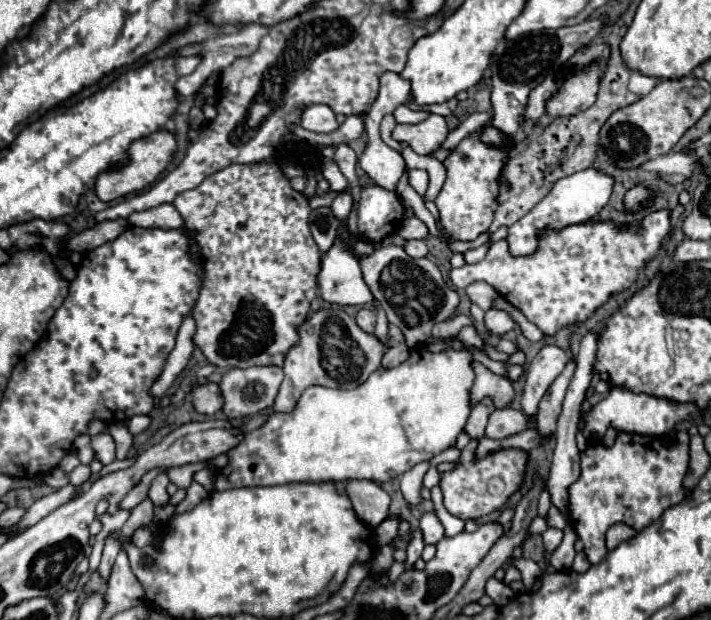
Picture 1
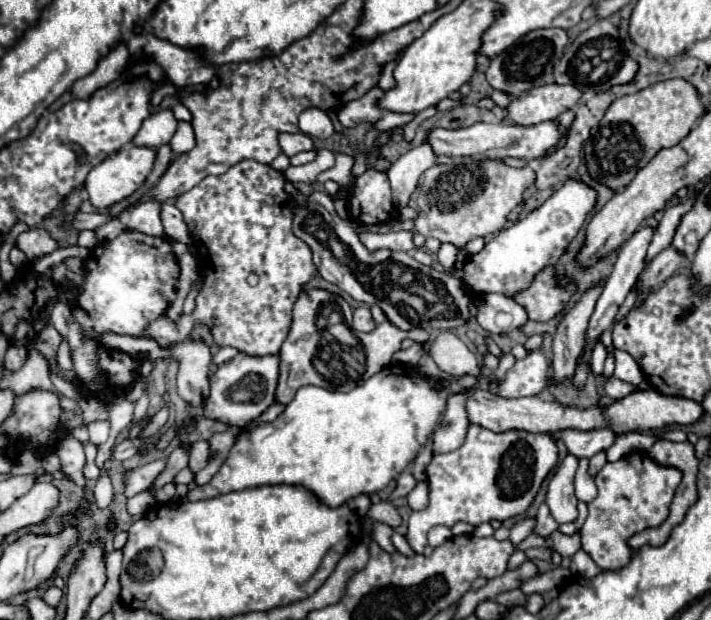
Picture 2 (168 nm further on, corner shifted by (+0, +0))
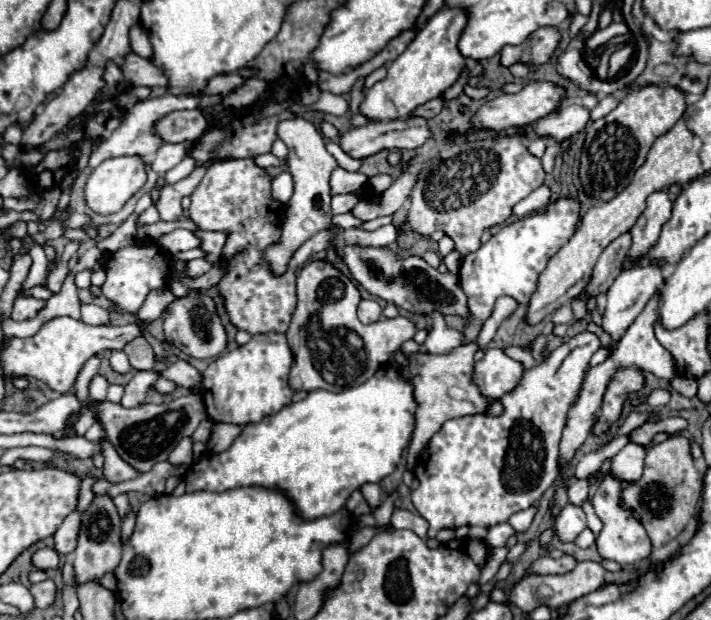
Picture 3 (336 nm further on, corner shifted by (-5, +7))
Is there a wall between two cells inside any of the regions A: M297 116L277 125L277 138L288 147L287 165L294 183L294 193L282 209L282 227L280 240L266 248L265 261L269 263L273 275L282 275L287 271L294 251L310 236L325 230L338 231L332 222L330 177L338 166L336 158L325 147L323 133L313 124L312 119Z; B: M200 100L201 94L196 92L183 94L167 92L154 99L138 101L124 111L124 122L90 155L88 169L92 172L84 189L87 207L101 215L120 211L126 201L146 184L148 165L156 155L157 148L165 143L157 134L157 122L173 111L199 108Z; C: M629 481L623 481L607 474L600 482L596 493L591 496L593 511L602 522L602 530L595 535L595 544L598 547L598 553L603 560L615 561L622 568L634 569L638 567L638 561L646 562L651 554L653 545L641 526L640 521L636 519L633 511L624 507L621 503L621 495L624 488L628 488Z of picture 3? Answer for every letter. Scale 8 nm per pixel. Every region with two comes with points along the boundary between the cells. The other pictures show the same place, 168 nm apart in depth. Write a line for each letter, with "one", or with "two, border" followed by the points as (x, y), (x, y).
A: one
B: two, border (147, 165), (137, 154), (121, 154), (105, 158), (92, 170)
C: one

